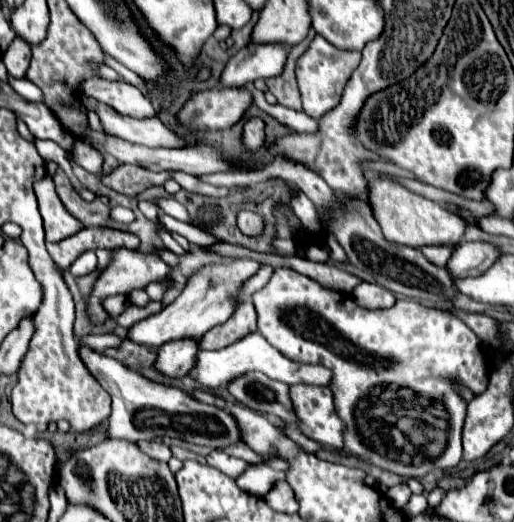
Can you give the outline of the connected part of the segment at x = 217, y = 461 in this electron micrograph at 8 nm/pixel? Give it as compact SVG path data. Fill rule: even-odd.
M212 451L212 453L206 457L206 461L208 461L210 467L216 467L218 471L222 471L224 475L228 475L228 477L232 477L232 479L236 479L238 475L242 475L244 469L248 467L248 465L244 465L244 461L240 461L240 459L236 459L236 457L230 457L230 455L222 453L222 451Z

